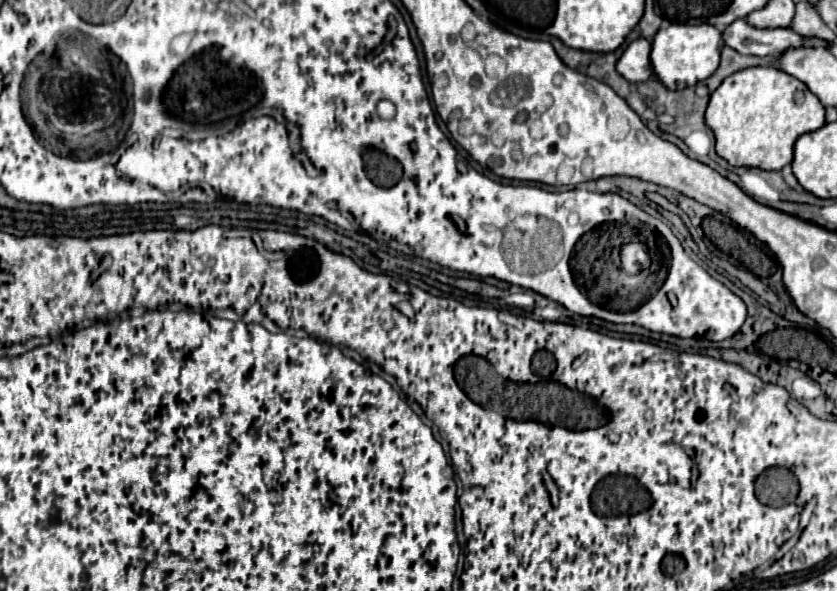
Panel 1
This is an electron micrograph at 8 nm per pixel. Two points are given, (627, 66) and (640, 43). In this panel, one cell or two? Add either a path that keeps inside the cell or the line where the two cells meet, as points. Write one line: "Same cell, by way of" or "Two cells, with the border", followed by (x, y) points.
Same cell, by way of (631, 54)

